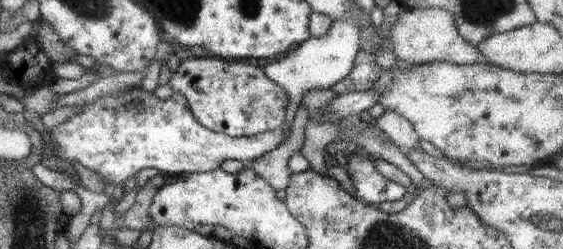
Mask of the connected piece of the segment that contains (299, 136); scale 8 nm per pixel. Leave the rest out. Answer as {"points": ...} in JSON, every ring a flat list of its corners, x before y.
{"points":[[300,112,291,122,290,134,285,140,270,152,265,152,261,158,248,162,257,176,261,176,266,184,275,190,285,190,289,184,291,173,287,168,289,158,301,150,304,145,304,130,308,115]]}

